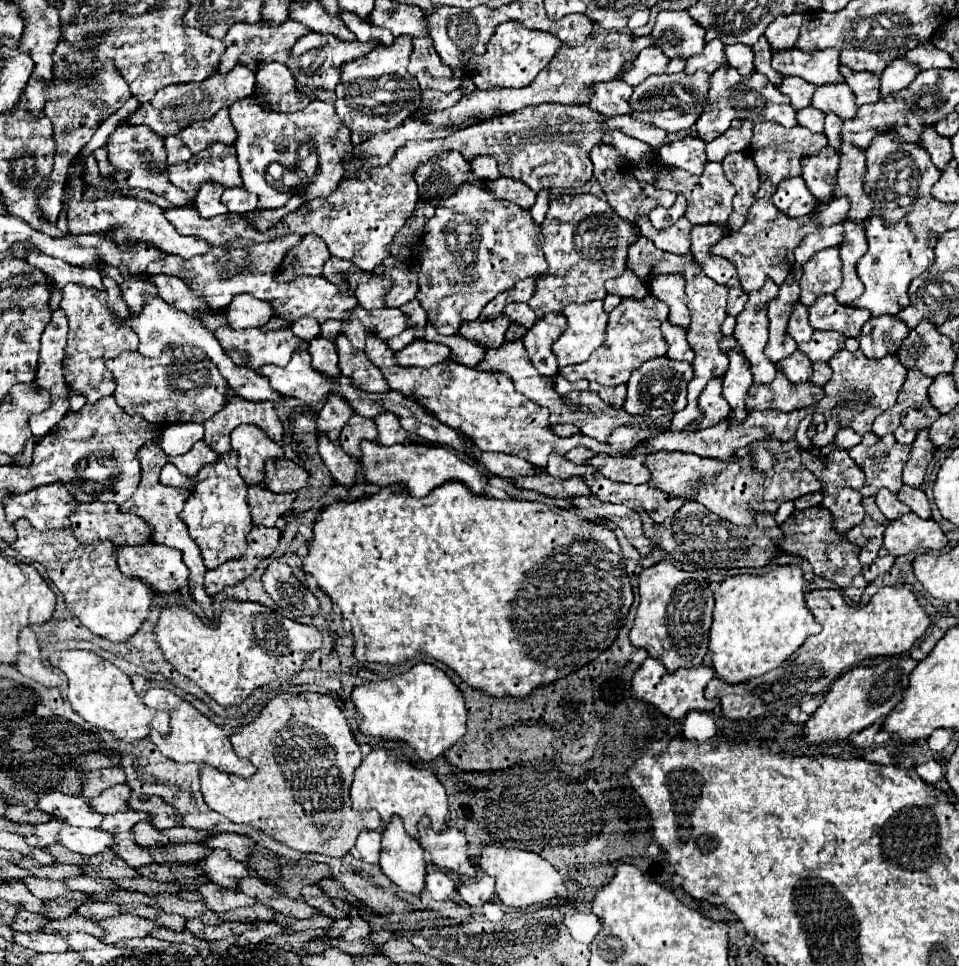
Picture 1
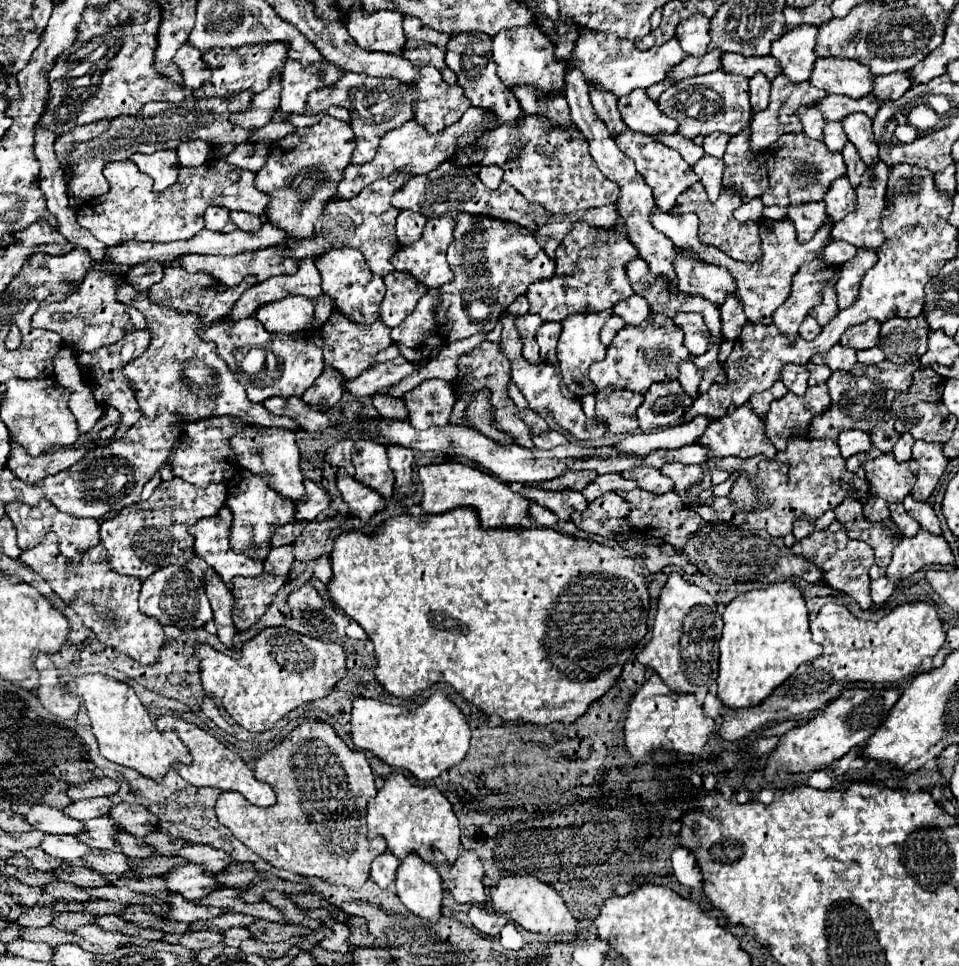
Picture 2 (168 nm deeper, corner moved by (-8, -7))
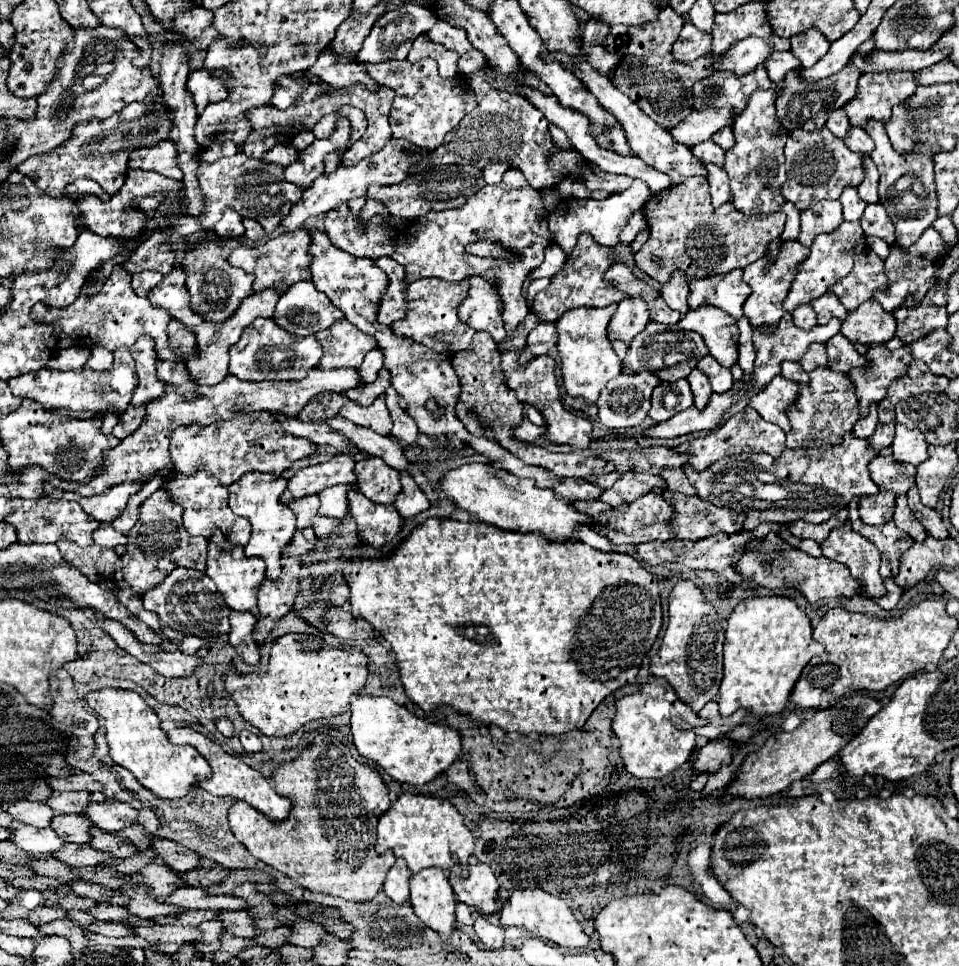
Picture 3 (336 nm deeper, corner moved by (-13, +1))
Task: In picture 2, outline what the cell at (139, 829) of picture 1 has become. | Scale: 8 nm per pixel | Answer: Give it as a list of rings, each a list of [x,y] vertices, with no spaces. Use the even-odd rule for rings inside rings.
[[[121,832],[115,838],[117,838],[117,846],[121,848],[121,852],[125,856],[129,856],[131,860],[135,860],[135,858],[149,858],[149,856],[155,854],[153,846],[145,844],[141,838],[137,838],[137,836],[129,834],[129,832]]]

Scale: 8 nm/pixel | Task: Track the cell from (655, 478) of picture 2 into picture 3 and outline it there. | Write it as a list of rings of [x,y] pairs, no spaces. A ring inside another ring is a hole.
[[[670,468],[668,472],[662,474],[662,478],[666,480],[668,490],[672,490],[672,492],[682,492],[682,494],[690,494],[690,496],[696,494],[696,488],[688,482],[688,476],[682,468]]]

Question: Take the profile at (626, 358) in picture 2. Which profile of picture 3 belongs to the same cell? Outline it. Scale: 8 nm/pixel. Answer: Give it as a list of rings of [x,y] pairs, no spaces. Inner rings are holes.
[[[650,322],[644,332],[640,332],[628,348],[626,362],[634,372],[652,372],[664,382],[676,382],[680,378],[688,378],[688,374],[696,368],[698,360],[708,354],[708,346],[704,344],[702,336],[696,332],[684,332],[674,326]]]

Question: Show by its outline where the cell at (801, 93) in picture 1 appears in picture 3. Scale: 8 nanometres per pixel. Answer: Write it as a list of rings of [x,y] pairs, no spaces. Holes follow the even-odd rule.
[[[868,72],[862,74],[860,82],[858,82],[858,96],[846,104],[846,114],[850,116],[850,122],[858,128],[866,128],[868,120],[876,120],[876,122],[886,122],[892,116],[892,108],[896,104],[908,104],[910,96],[916,92],[918,88],[918,80],[914,78],[914,72]]]

